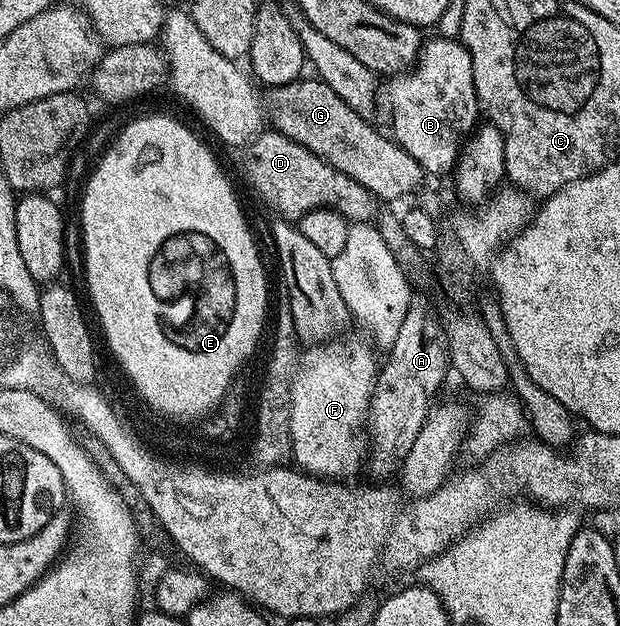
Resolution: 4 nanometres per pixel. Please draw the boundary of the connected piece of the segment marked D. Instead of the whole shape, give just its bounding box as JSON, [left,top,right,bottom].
[248,129,379,225]

